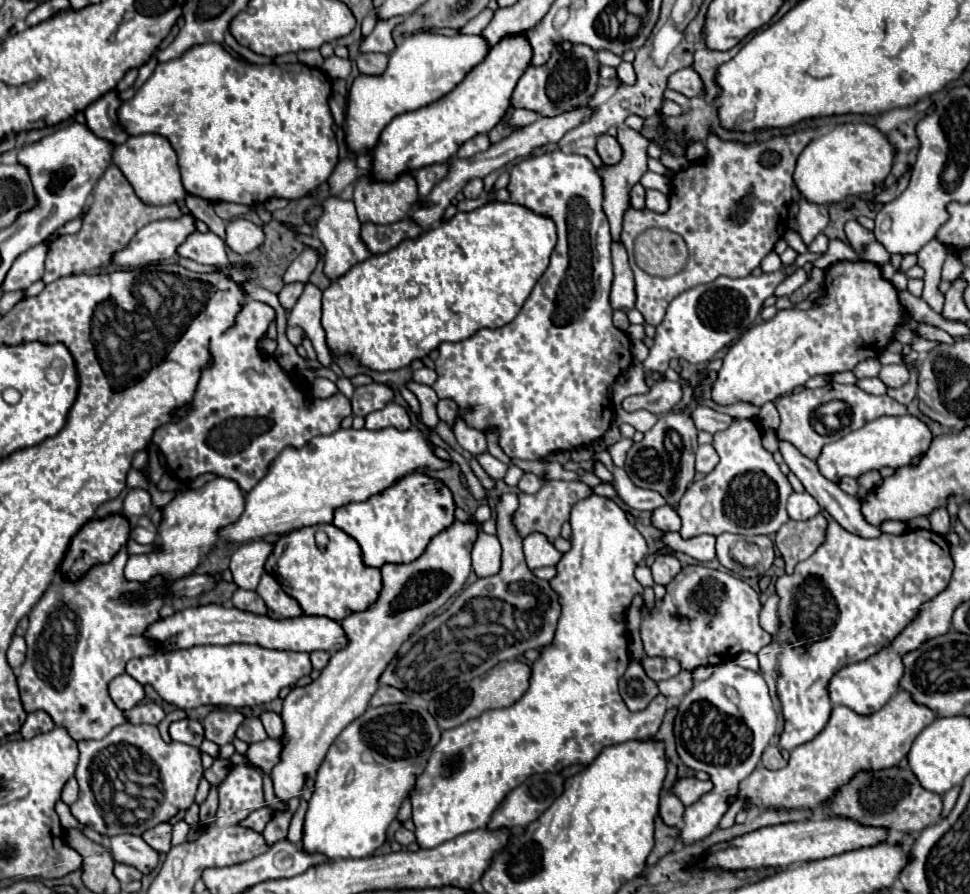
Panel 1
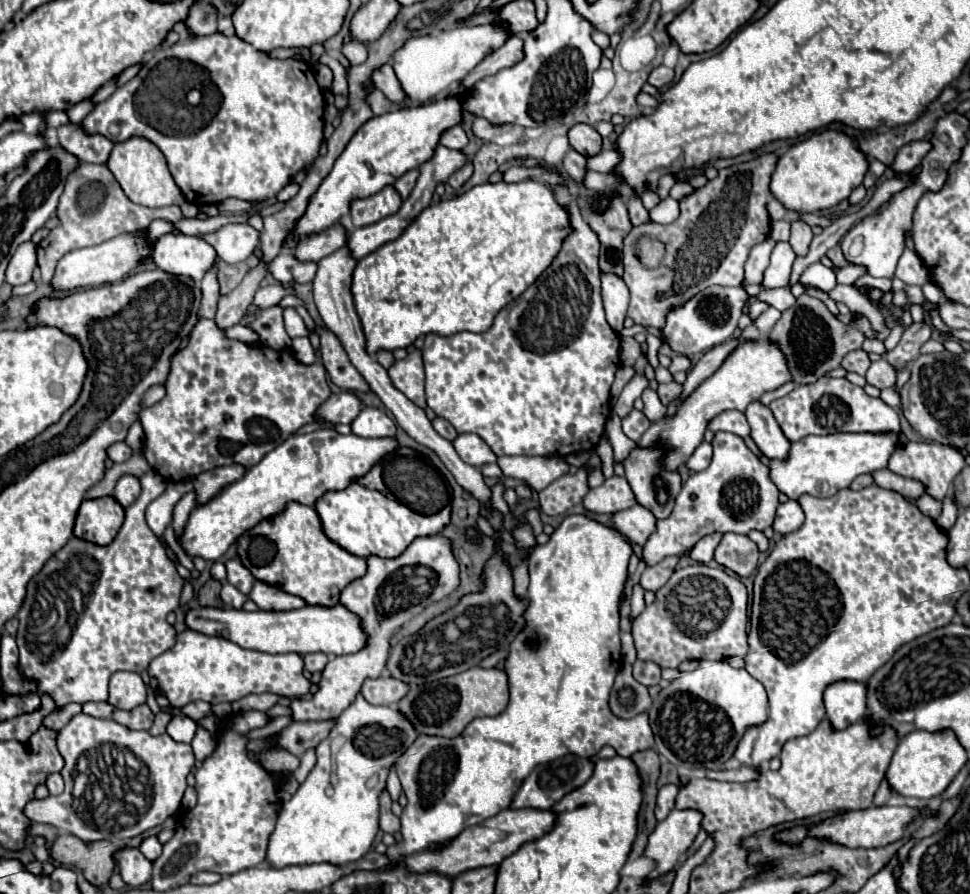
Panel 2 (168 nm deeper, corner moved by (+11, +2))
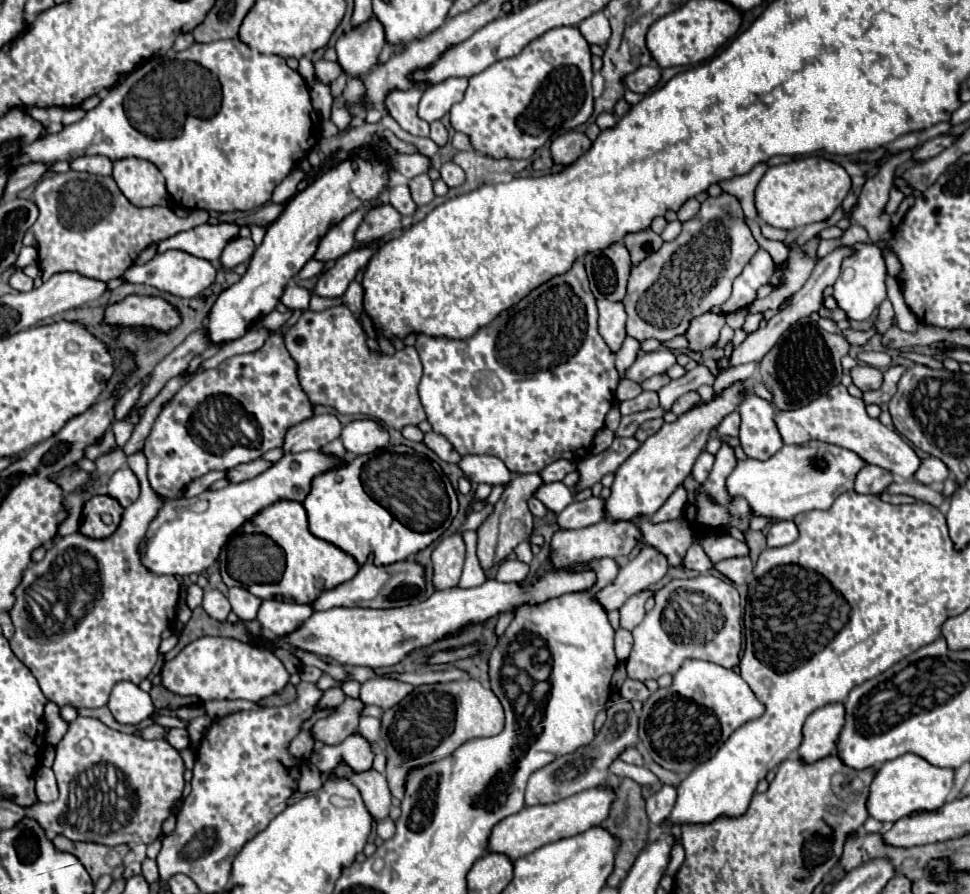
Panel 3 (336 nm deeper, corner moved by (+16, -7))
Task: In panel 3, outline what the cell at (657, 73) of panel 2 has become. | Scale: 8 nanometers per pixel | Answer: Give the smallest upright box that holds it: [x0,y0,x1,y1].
[626,65,660,93]

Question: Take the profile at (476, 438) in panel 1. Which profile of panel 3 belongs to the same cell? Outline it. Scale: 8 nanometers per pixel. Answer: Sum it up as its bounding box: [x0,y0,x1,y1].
[458,455,512,485]

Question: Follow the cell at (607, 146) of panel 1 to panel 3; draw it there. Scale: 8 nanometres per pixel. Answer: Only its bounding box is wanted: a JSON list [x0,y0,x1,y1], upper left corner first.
[550,131,592,165]

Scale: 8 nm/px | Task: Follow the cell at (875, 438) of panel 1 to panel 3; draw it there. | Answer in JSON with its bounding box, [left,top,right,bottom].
[726,441,866,521]

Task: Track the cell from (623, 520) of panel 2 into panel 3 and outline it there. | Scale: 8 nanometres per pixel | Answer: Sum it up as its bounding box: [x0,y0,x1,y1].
[550,521,642,567]

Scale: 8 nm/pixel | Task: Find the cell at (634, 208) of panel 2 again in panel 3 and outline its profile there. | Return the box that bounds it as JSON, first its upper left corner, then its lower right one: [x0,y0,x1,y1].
[624,229,664,263]

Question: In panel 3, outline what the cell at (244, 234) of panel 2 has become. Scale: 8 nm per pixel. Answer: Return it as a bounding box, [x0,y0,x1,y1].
[220,237,254,269]

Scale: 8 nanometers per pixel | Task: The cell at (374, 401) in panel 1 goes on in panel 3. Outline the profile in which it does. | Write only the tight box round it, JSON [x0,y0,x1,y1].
[284,413,342,453]

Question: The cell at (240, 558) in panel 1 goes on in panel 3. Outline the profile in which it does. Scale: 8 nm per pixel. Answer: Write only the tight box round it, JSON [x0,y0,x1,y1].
[228,587,262,621]

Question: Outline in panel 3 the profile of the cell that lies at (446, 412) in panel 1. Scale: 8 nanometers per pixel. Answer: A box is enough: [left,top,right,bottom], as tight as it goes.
[424,431,460,463]

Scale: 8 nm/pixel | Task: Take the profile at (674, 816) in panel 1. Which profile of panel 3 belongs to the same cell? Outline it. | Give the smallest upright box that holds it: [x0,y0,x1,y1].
[646,785,676,825]

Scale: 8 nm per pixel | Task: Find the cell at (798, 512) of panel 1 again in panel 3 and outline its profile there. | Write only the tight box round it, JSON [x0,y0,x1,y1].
[768,521,798,547]

